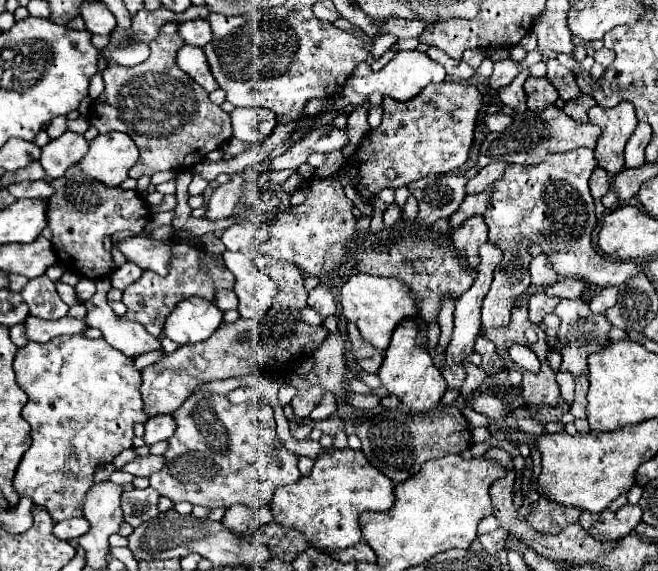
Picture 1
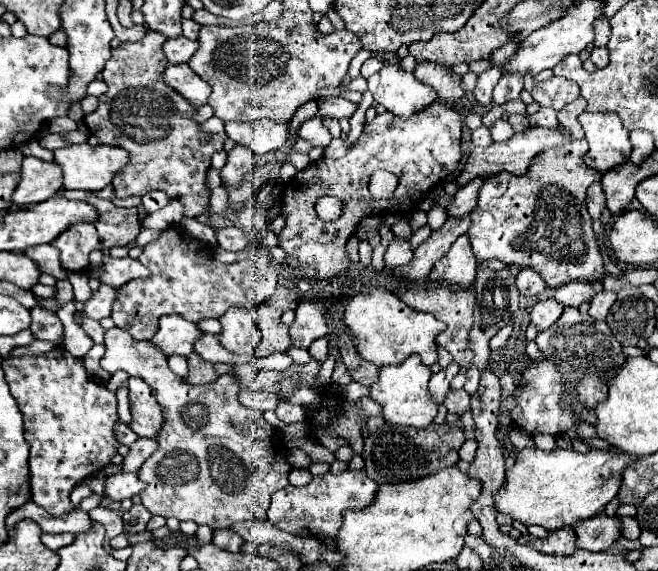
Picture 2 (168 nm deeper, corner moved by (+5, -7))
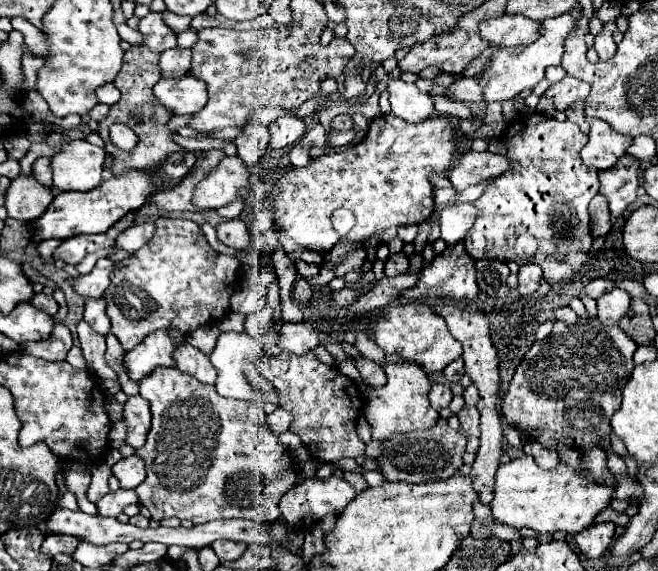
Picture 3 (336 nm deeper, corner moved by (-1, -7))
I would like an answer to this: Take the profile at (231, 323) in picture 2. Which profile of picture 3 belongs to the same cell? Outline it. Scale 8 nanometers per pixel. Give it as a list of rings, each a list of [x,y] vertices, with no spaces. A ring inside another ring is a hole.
[[[225,332],[219,336],[215,350],[209,356],[211,366],[217,370],[217,382],[215,388],[221,396],[237,398],[237,400],[259,400],[259,402],[275,402],[277,404],[277,392],[271,382],[267,382],[261,372],[255,368],[255,358],[259,354],[257,340],[249,334],[237,334],[237,332]]]

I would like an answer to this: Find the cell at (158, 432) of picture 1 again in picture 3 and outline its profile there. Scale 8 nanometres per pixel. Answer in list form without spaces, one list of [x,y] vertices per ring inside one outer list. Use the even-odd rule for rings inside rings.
[[[129,456],[125,460],[119,460],[113,466],[113,476],[119,480],[119,486],[125,490],[135,490],[145,480],[145,466],[139,462],[139,458]]]

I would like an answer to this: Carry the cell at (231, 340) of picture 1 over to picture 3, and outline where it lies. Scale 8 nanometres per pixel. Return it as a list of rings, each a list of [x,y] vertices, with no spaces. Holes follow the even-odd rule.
[[[141,396],[129,398],[123,408],[123,418],[127,422],[125,444],[141,448],[147,438],[147,430],[151,428],[151,410],[147,406],[147,400]]]

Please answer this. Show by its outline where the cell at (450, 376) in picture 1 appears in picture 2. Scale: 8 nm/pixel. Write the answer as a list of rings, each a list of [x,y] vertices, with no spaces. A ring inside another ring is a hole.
[[[449,390],[445,396],[445,406],[449,412],[459,412],[463,414],[469,408],[469,394],[465,390]]]

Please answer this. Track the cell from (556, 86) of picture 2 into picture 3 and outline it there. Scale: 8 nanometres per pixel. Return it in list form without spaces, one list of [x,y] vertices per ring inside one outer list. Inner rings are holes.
[[[565,76],[561,82],[551,84],[551,88],[547,90],[549,98],[555,102],[557,110],[567,110],[573,102],[577,100],[585,100],[589,96],[589,86],[583,80],[575,80],[571,76]]]

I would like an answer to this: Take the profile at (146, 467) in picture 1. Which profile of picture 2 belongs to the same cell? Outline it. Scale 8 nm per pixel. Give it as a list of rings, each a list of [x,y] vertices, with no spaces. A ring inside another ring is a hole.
[[[119,472],[107,478],[105,496],[111,500],[125,500],[139,494],[145,488],[145,482],[137,476],[137,472]]]

